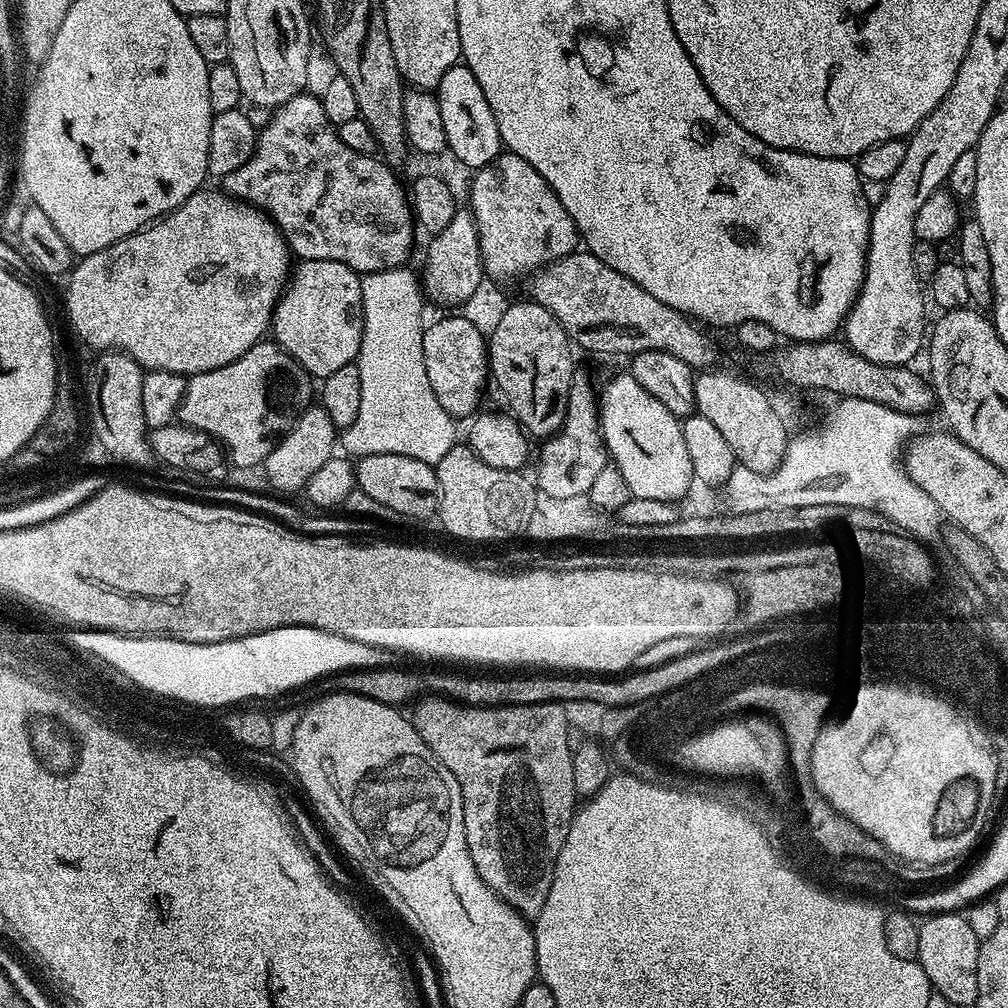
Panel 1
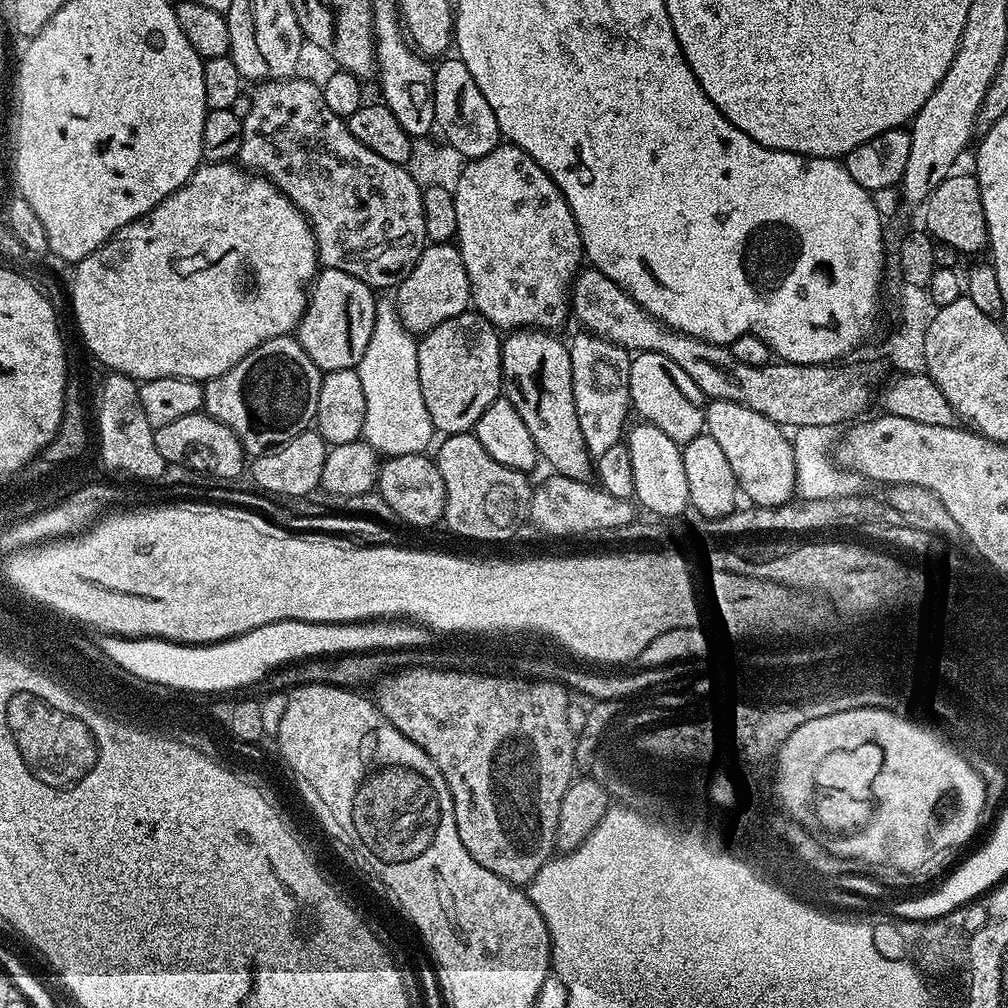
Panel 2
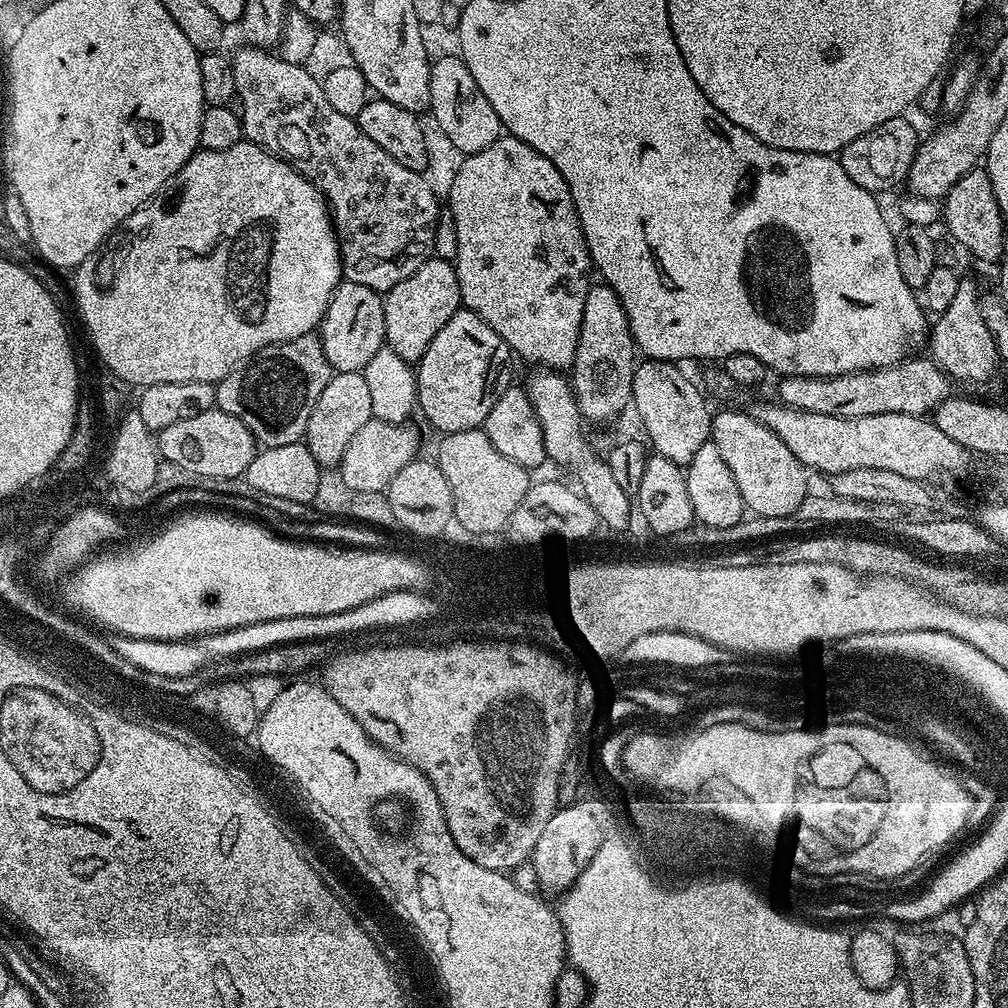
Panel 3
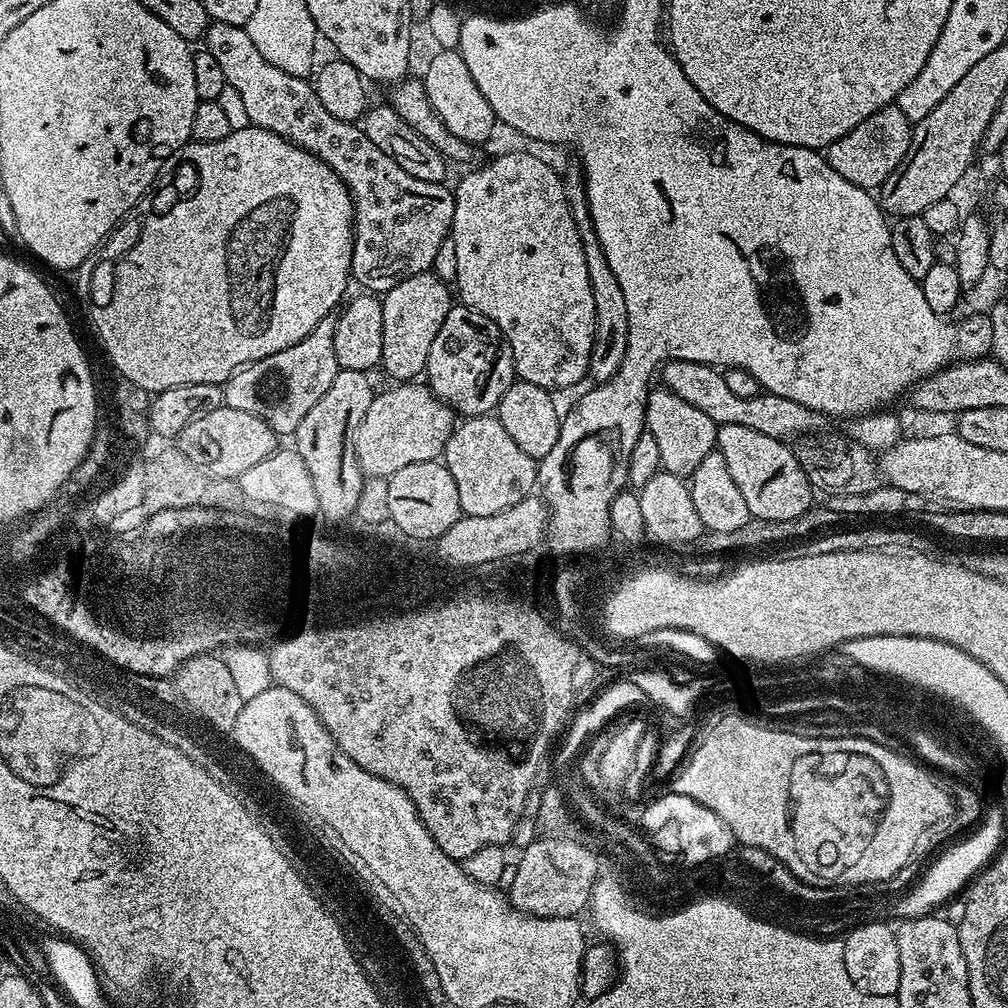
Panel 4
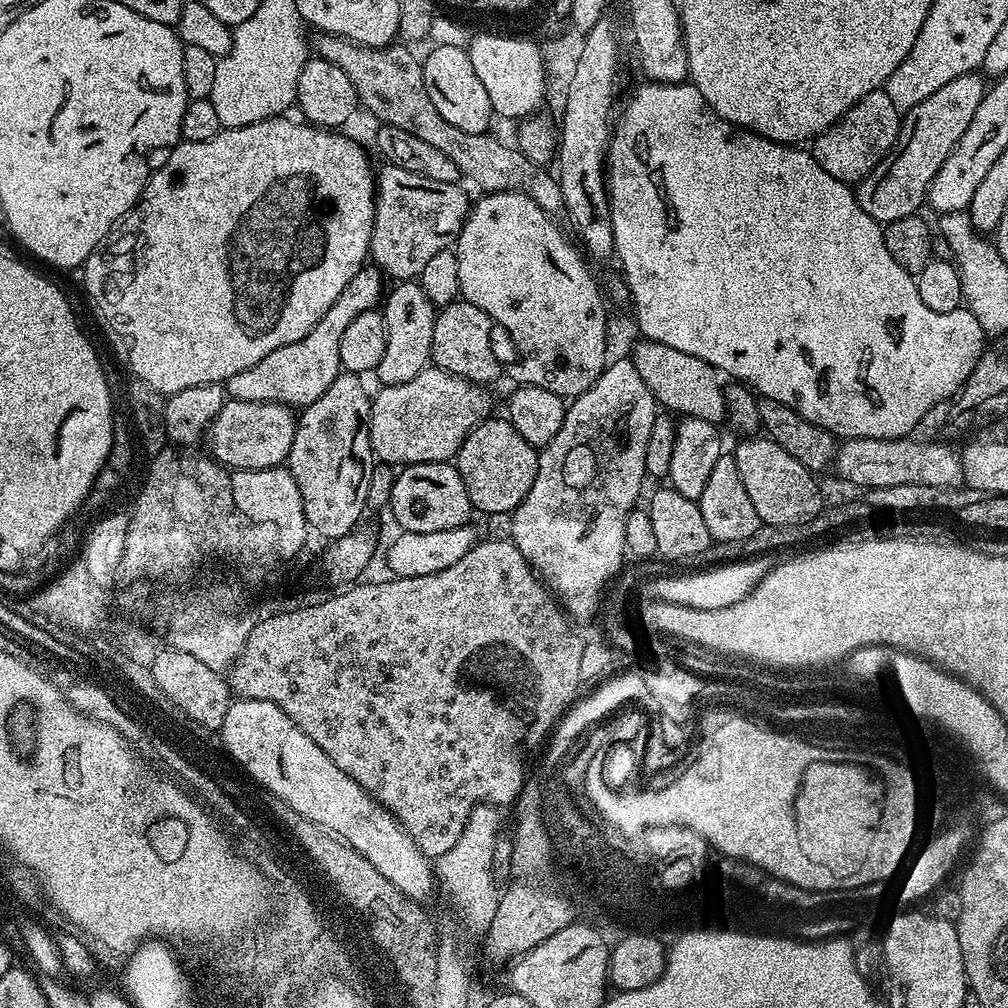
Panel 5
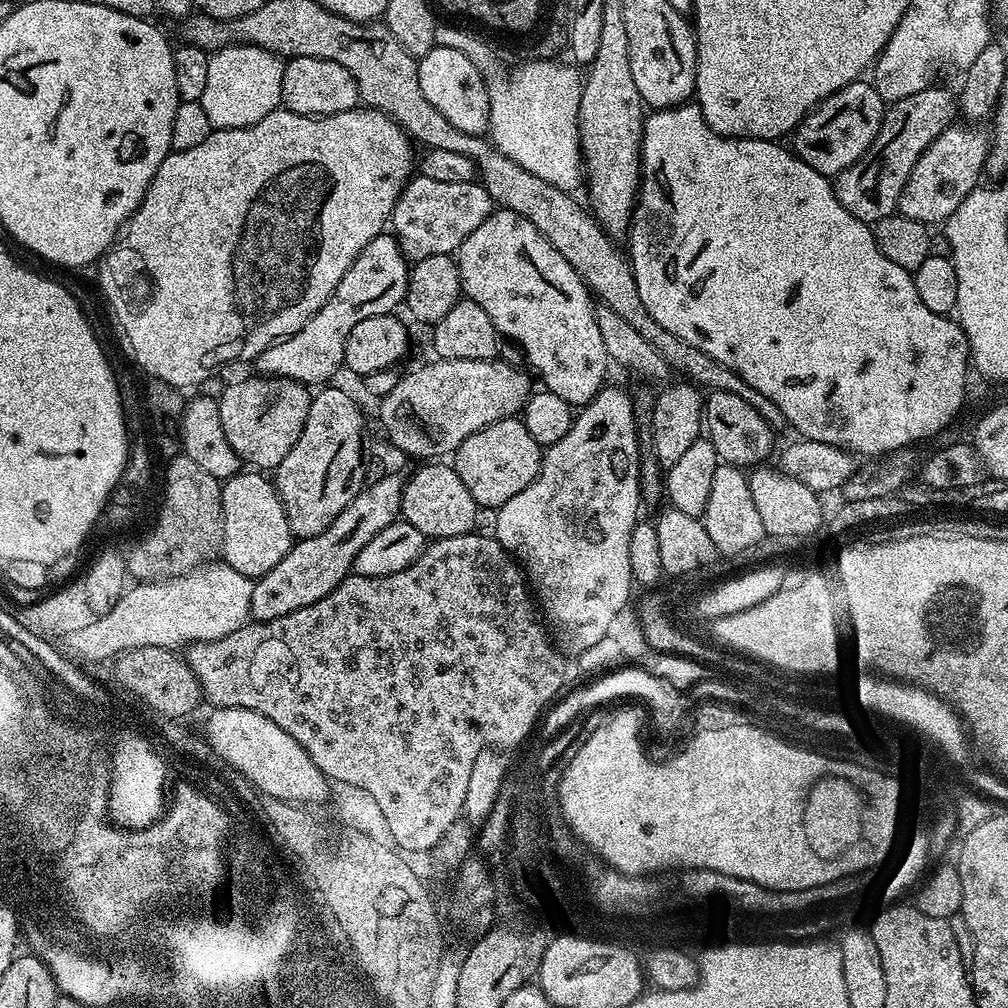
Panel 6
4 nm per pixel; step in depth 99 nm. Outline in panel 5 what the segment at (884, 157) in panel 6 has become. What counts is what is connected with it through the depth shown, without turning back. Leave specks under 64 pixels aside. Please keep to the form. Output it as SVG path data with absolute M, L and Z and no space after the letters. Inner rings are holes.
M979 71L968 72L905 111L890 158L880 160L874 170L870 170L870 174L855 185L858 206L862 206L862 210L866 210L866 214L870 214L870 218L877 220L881 226L898 218L917 215L920 207L925 207L934 174L942 170L942 162L950 158L962 134L966 134L966 126L974 122L974 113L978 111L985 91L985 77Z

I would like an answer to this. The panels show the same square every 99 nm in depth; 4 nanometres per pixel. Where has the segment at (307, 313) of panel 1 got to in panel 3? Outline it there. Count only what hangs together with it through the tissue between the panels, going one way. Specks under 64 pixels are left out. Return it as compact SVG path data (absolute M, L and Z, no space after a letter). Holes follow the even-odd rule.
M344 280L330 298L324 318L320 321L318 335L333 373L363 372L370 358L374 358L374 354L378 354L378 350L386 344L381 293L358 282Z

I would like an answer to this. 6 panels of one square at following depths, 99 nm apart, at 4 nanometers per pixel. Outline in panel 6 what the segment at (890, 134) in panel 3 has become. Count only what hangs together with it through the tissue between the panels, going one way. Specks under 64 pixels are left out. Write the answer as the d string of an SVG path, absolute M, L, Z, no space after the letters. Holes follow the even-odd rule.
M864 78L850 82L804 115L794 133L794 151L806 166L814 166L823 176L835 178L866 154L882 126L885 111L886 103L872 82Z

